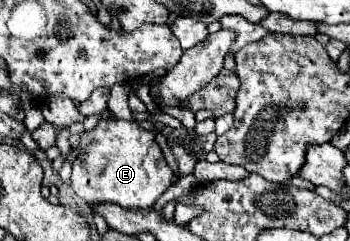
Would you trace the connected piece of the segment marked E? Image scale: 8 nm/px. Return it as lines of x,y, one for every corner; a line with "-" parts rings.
100,121
92,131
82,133
80,155
72,163
70,185
88,205
116,203
124,209
152,209
156,199
172,185
172,169
154,141
154,133
132,121

